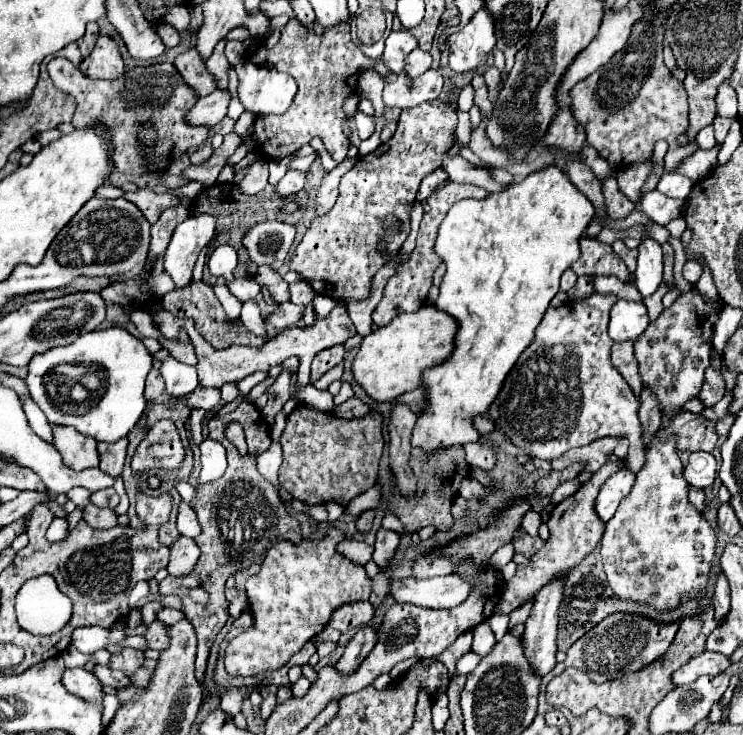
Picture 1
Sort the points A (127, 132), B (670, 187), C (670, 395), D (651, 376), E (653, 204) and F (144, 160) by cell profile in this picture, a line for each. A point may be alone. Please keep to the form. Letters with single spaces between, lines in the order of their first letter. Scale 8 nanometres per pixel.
A F
B
C D
E

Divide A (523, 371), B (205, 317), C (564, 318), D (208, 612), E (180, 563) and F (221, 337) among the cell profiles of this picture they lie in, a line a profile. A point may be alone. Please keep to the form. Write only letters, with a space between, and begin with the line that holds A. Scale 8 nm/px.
A C
B F
D
E

